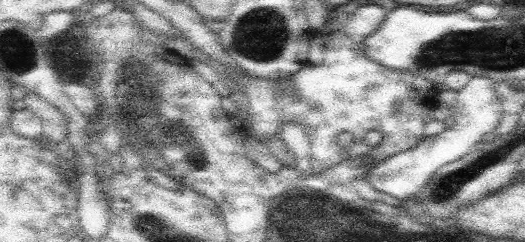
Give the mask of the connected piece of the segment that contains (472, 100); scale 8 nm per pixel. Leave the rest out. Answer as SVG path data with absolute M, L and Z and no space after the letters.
M485 76L471 77L467 84L458 90L452 114L454 123L443 132L432 137L424 136L415 147L382 160L371 172L367 172L367 181L372 187L399 200L411 198L442 166L463 158L471 149L482 145L483 137L501 123L503 115L503 104L497 96L495 81Z

